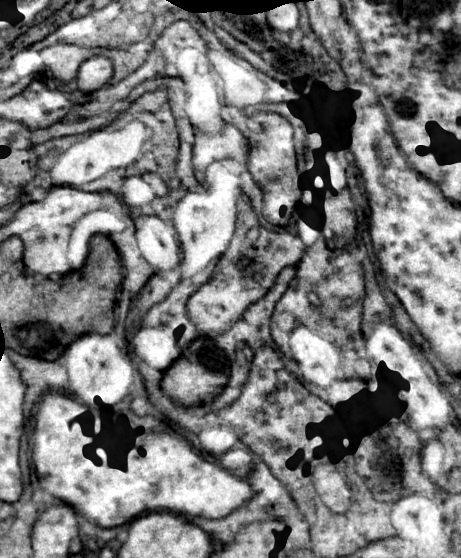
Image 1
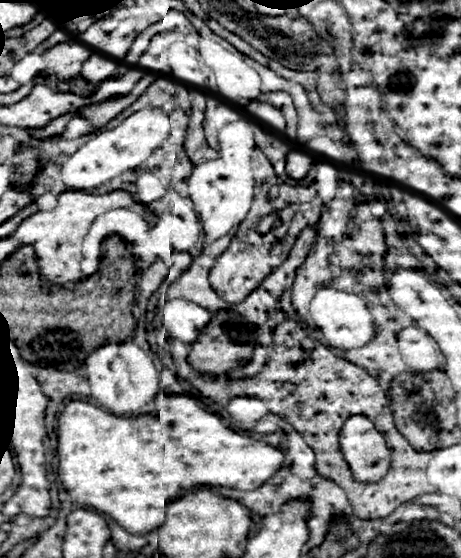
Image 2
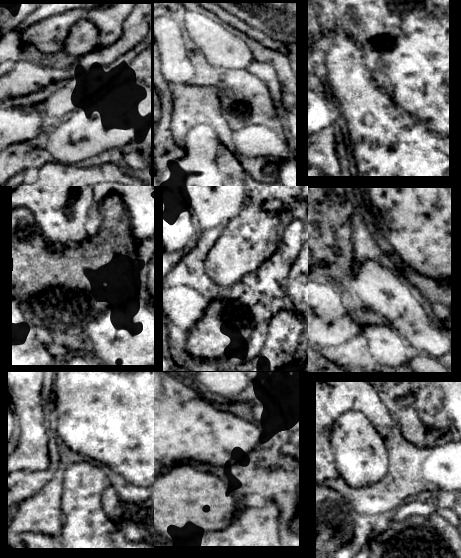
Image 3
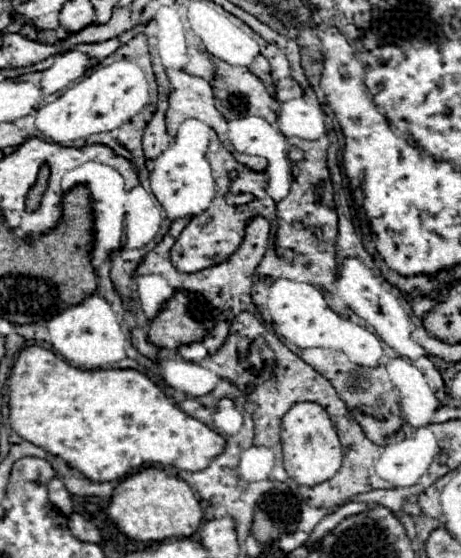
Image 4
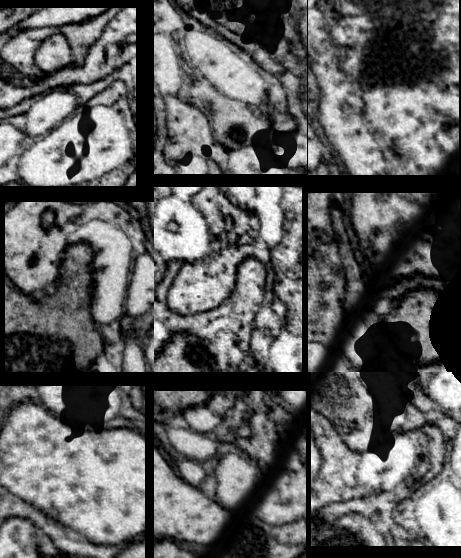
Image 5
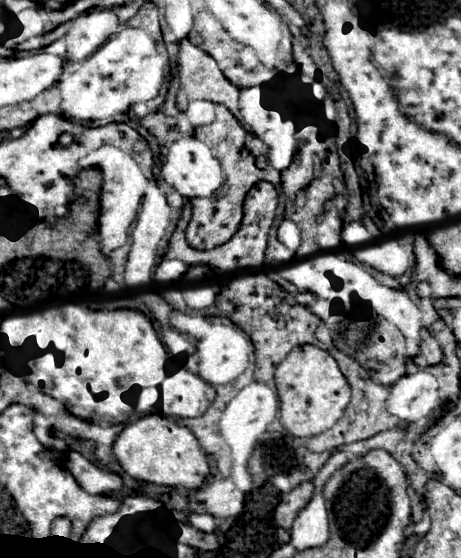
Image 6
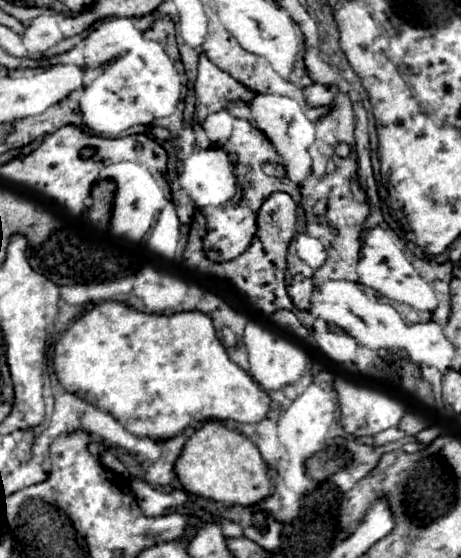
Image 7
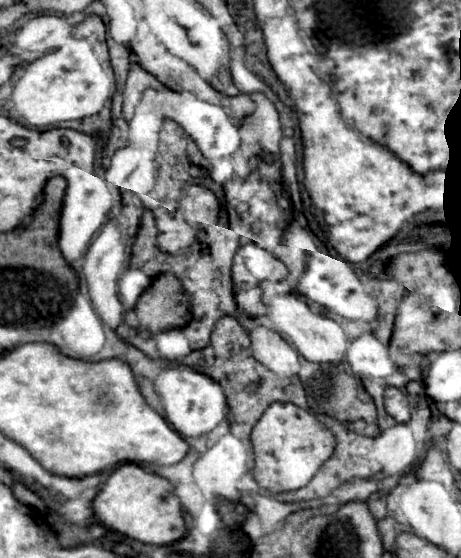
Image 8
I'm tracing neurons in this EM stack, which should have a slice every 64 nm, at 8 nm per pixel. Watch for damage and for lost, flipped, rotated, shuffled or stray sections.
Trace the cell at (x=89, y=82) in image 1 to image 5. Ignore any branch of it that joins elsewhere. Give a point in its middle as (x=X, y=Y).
(x=57, y=53)

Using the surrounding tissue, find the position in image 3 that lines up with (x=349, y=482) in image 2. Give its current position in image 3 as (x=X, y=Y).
(x=345, y=482)

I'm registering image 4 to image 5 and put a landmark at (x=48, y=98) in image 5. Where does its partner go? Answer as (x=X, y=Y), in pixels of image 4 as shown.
(x=71, y=50)

